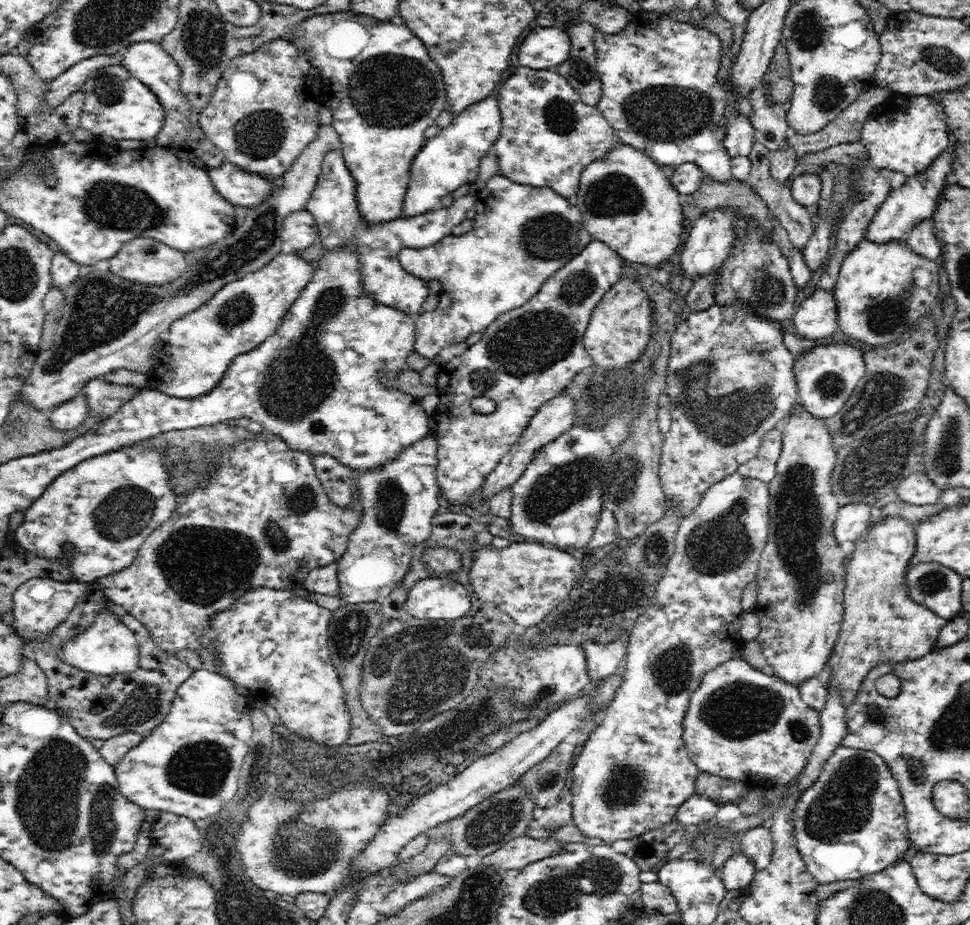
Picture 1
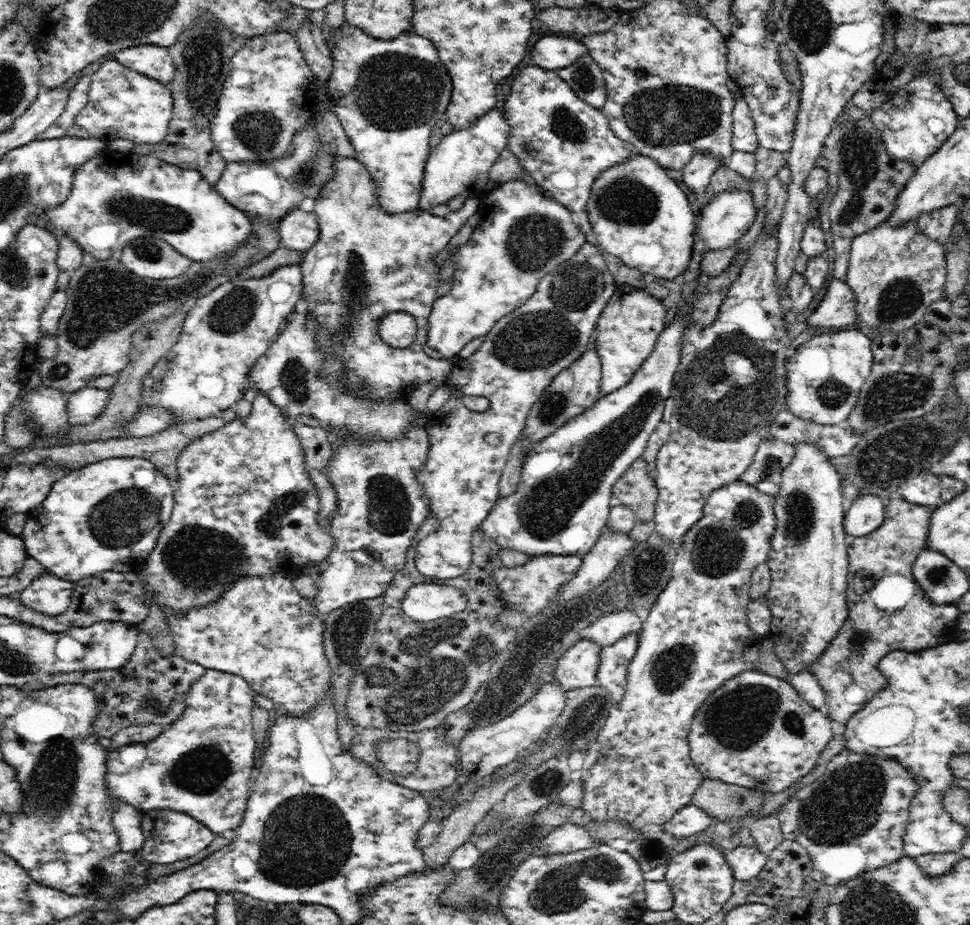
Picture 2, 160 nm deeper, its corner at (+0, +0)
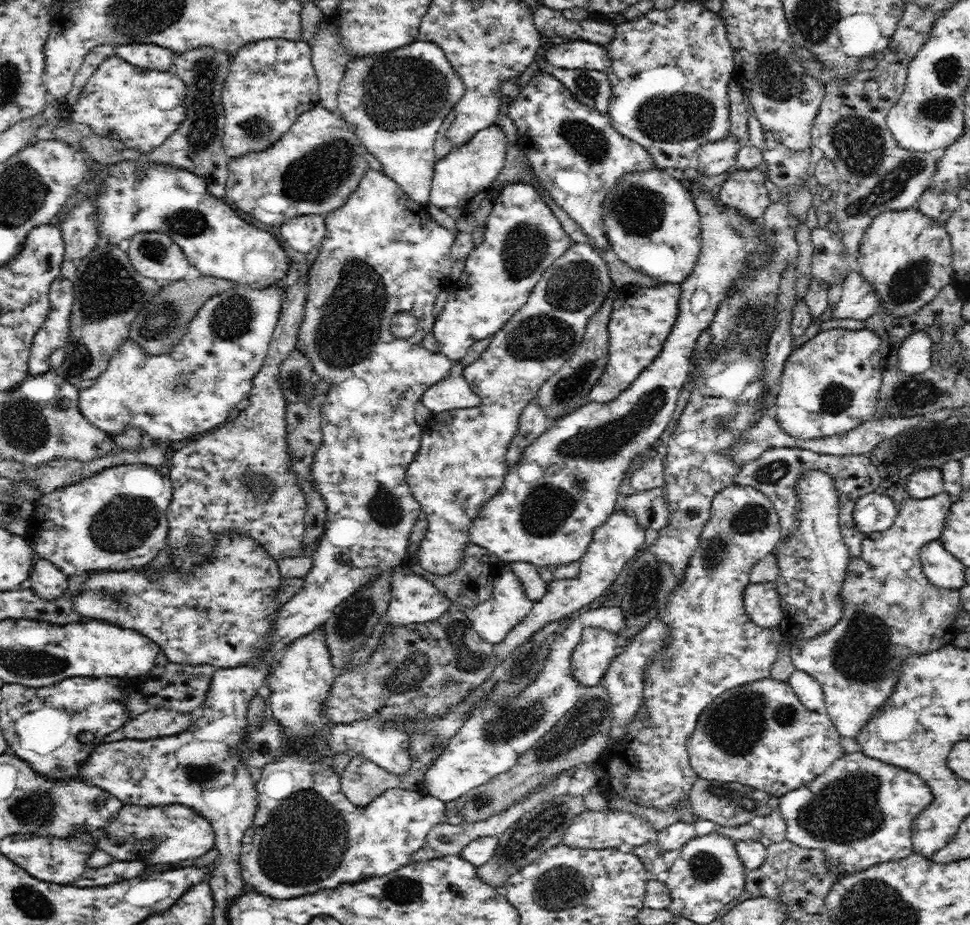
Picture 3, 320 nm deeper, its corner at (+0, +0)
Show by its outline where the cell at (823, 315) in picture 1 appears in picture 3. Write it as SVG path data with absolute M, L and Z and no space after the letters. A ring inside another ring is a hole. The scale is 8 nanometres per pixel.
M859 270L846 273L842 282L840 300L832 308L833 318L853 318L865 321L880 309L878 294L862 278Z

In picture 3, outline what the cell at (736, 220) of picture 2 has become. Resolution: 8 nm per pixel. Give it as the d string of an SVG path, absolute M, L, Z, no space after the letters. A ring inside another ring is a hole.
M766 164L752 168L752 170L737 170L723 182L718 201L726 207L738 209L742 216L750 217L750 219L760 218L770 206L769 189L766 187L766 180L768 179Z

